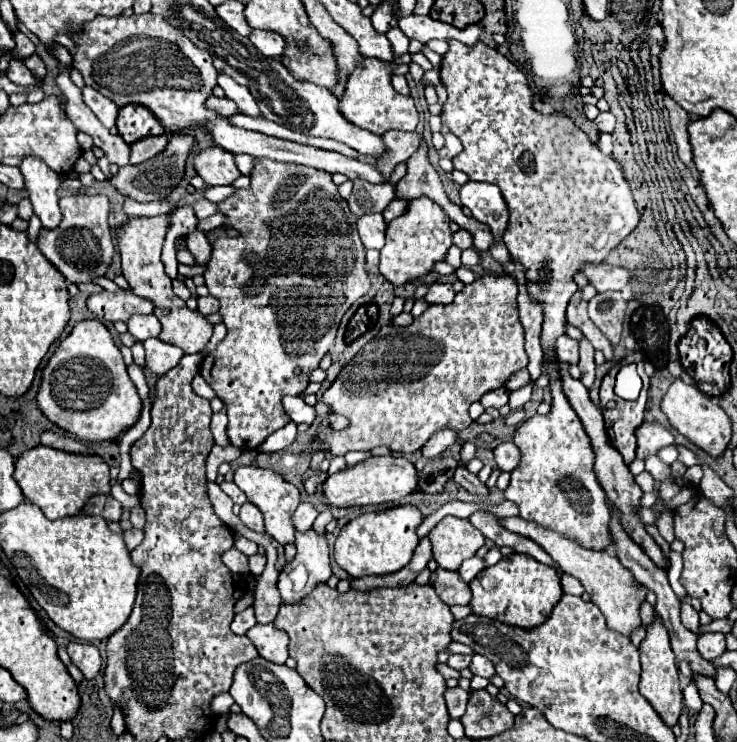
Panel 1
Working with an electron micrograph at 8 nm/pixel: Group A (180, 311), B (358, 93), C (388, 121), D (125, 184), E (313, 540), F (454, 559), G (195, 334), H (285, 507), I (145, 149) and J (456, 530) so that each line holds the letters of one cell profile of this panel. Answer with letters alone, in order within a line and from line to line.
A G
B C
D
E
F J
H
I

